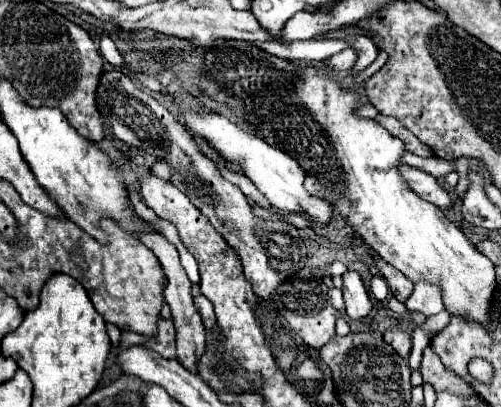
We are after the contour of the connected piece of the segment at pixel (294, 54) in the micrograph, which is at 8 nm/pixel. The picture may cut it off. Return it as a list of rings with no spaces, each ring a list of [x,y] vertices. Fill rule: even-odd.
[[[328,38],[308,40],[308,42],[292,42],[292,44],[284,44],[282,58],[322,62],[322,60],[330,58],[332,54],[336,54],[348,46],[350,46],[348,40],[328,40]]]

